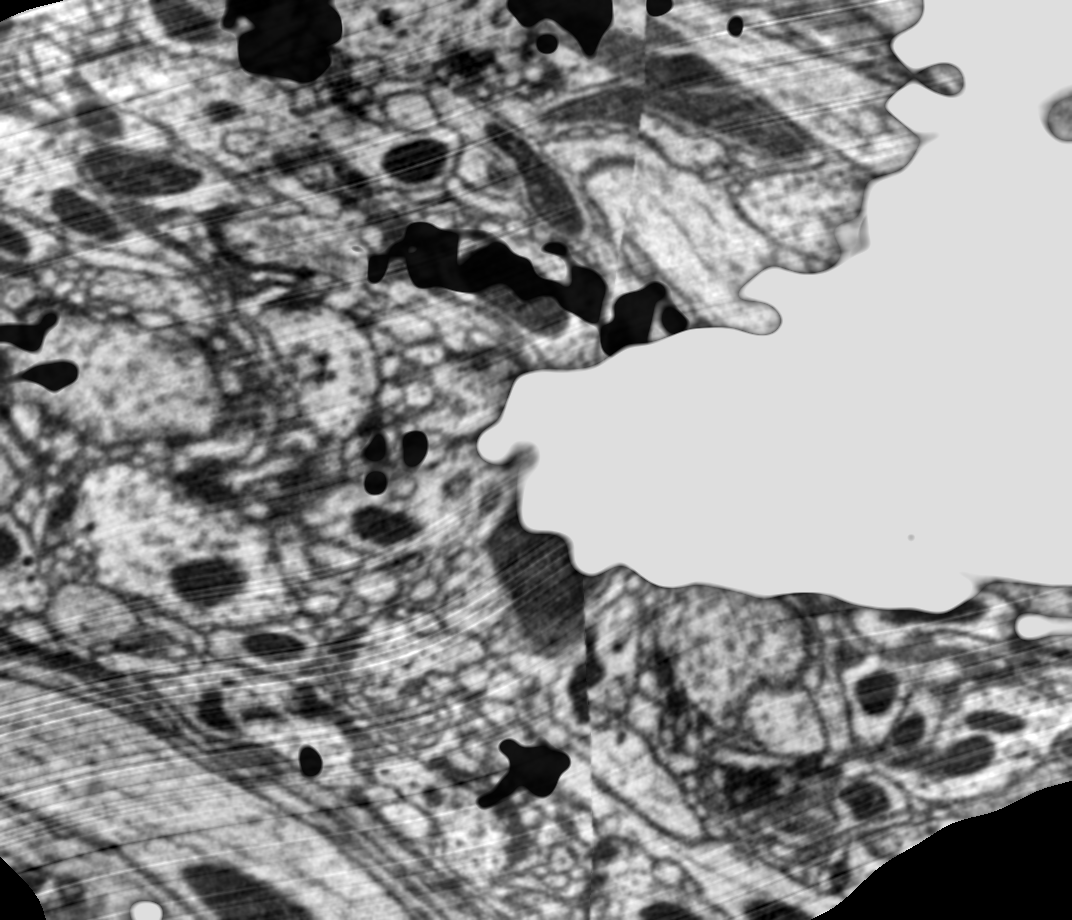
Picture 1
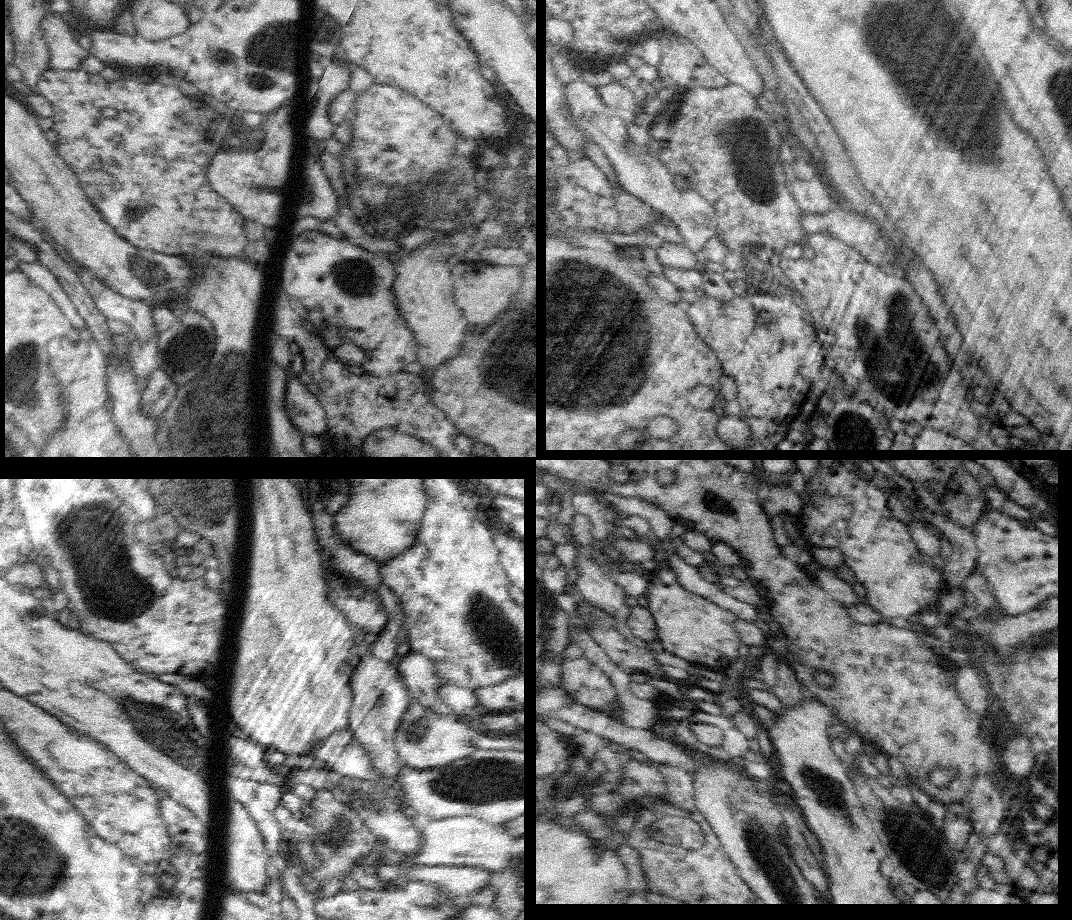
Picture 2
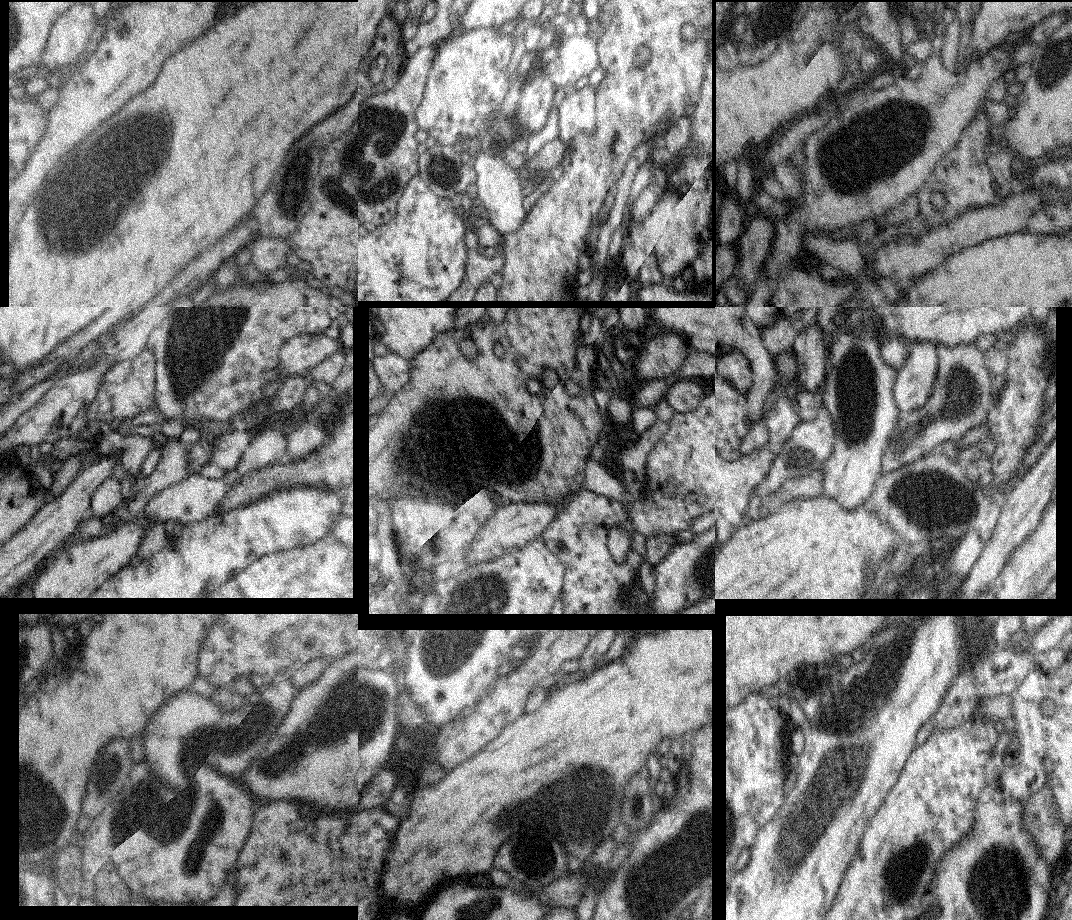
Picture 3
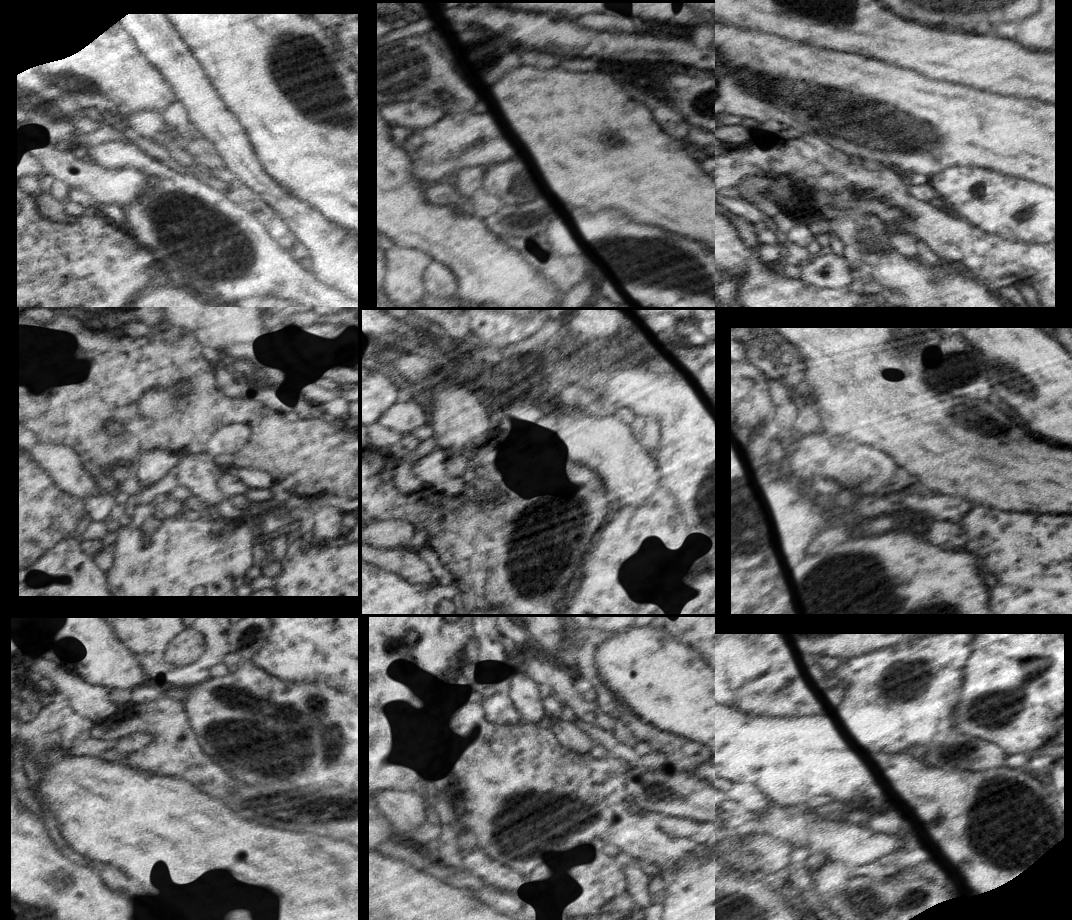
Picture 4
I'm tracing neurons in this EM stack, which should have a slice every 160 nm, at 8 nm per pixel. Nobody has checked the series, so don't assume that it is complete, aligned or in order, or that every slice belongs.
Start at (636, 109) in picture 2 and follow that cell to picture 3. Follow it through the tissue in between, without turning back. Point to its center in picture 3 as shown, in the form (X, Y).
(173, 467)

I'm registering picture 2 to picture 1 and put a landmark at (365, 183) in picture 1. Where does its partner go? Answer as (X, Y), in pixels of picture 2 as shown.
(579, 739)

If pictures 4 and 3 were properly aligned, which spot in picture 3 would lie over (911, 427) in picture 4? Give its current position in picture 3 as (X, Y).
(500, 785)

